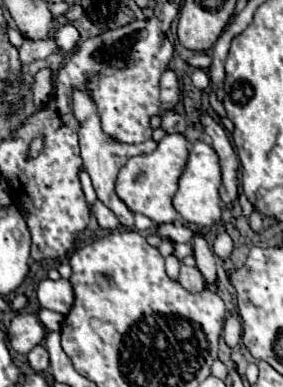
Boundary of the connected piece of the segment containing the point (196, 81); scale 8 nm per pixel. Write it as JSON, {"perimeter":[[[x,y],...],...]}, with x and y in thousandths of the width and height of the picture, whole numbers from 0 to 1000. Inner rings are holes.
{"perimeter":[[[689,178],[678,186],[675,207],[682,220],[710,235],[724,233],[742,217],[735,189],[710,178]]]}

